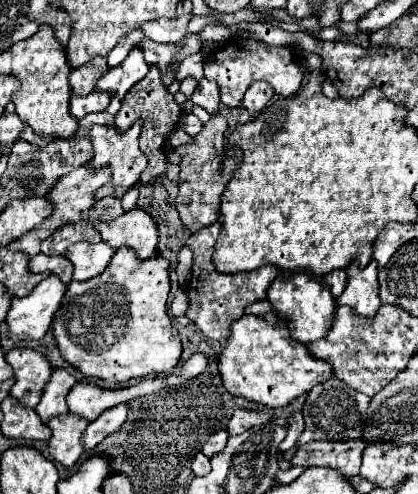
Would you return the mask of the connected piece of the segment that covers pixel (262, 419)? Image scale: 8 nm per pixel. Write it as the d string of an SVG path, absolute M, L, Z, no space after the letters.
M237 408L227 424L227 432L229 436L235 436L235 434L243 434L249 426L255 426L255 424L265 424L269 422L271 416L269 412L265 410L247 410L247 408Z

